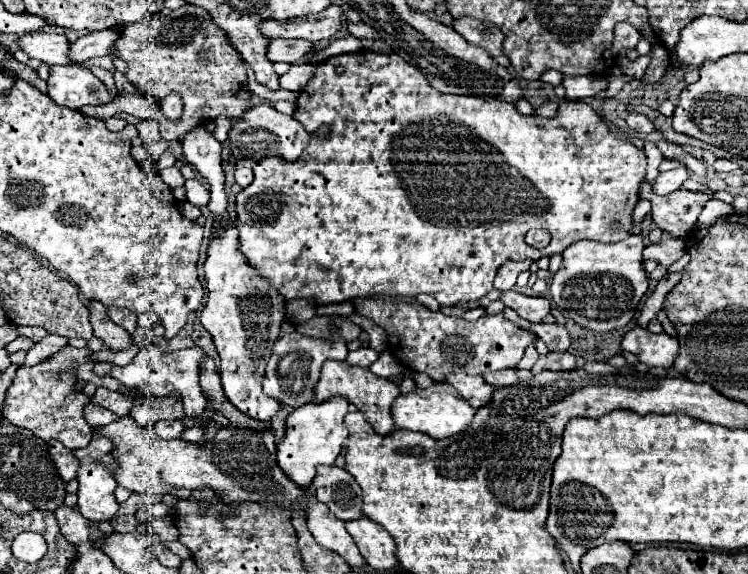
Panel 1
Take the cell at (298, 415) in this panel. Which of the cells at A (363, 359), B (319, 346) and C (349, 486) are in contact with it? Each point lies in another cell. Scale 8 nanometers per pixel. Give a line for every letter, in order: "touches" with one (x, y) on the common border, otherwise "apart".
A: apart
B: touches (302, 404)
C: touches (316, 470)

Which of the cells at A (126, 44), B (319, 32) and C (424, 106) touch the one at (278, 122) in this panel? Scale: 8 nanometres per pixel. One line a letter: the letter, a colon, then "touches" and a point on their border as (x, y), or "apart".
A: touches (242, 115)
B: apart
C: touches (301, 153)

